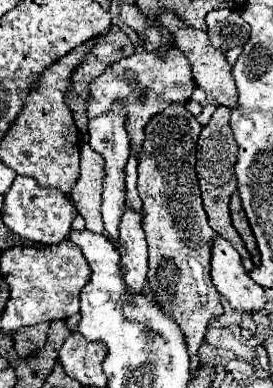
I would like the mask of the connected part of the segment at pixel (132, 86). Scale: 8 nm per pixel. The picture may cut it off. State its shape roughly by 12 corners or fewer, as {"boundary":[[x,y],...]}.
{"boundary":[[178,49],[116,61],[92,85],[88,117],[128,105],[138,153],[144,125],[186,103],[192,69]]}

